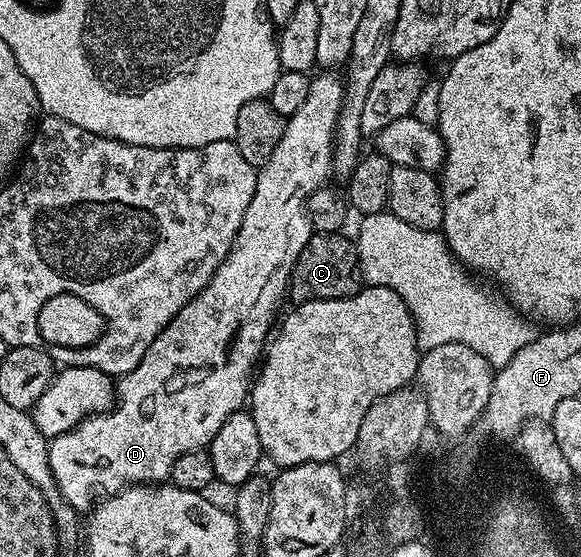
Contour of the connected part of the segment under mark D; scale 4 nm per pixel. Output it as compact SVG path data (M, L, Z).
M323 71L320 74L320 77L317 77L317 75L311 77L309 95L305 95L305 103L301 103L301 107L297 107L297 111L293 111L293 115L286 118L283 134L281 135L281 143L277 143L276 149L273 150L273 155L269 155L269 163L258 166L255 174L253 199L249 199L249 207L245 209L245 219L241 219L241 227L233 239L233 247L229 251L229 255L225 255L221 267L217 267L217 271L209 279L207 286L193 300L185 303L185 307L181 307L181 311L177 311L177 315L163 328L161 335L157 335L157 339L153 339L153 343L149 347L149 351L145 351L141 363L137 363L137 367L133 367L133 371L122 374L118 378L117 400L107 412L95 413L91 417L87 417L79 425L73 426L69 431L50 438L47 446L47 462L51 468L51 477L55 480L55 485L61 491L61 495L71 504L72 509L76 511L90 510L96 504L100 495L119 493L127 488L128 485L166 482L170 478L173 463L177 463L177 459L181 455L185 455L189 451L207 449L212 439L217 435L217 431L221 431L221 423L225 423L225 419L229 419L229 415L240 412L244 408L251 392L253 378L257 373L257 366L264 356L265 346L268 344L269 338L273 333L273 326L276 324L275 312L278 311L283 297L285 301L285 298L288 296L291 272L301 255L301 251L309 243L313 232L311 218L307 216L307 200L318 189L324 188L328 184L327 176L330 178L333 173L331 160L335 150L335 128L337 127L339 112L343 106L344 78L340 74L338 77L338 72L335 71Z

